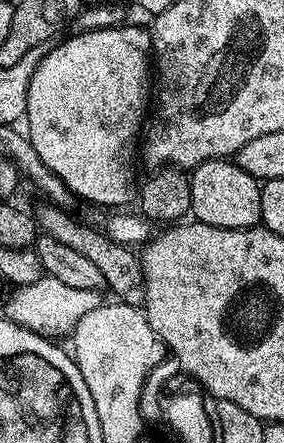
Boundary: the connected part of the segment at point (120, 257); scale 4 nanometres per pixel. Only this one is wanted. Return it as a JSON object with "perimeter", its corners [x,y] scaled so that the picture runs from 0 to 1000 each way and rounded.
{"perimeter":[[[148,454],[134,470],[116,470],[113,483],[144,528],[183,535],[183,544],[211,544],[211,553],[239,553],[239,562],[268,562],[310,589],[327,589],[338,607],[366,616],[384,664],[405,677],[451,686],[458,693],[496,695],[514,682],[514,646],[500,623],[500,589],[468,555],[415,549],[391,540],[370,519],[342,521],[275,494],[257,494],[215,465],[173,454]]]}

